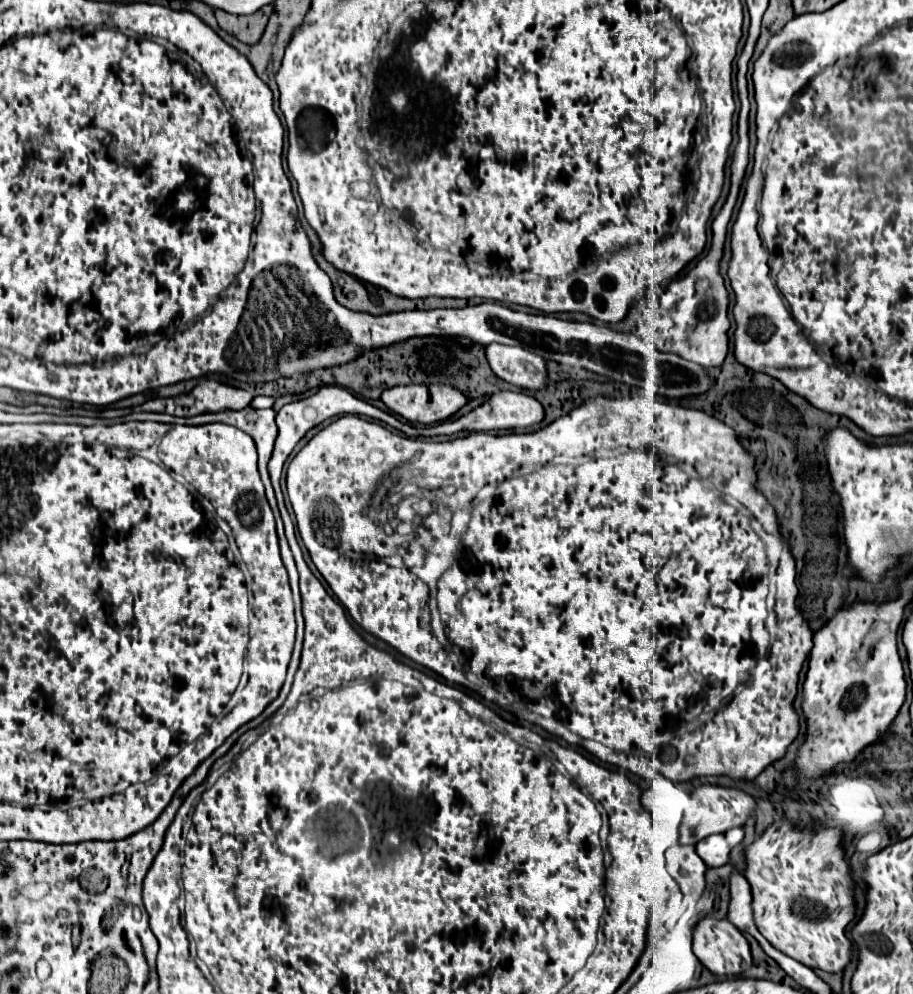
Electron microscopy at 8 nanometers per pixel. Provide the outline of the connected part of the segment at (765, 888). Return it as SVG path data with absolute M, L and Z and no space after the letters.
M776 821L746 849L746 879L752 887L752 909L758 931L788 957L804 963L810 969L822 969L830 973L840 973L850 961L850 941L846 939L844 931L846 925L854 919L852 879L840 849L840 837L840 829L822 827L816 831L800 831L788 821Z

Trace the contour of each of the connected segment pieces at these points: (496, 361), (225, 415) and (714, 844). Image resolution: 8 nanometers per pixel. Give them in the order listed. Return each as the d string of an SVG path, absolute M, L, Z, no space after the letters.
M492 343L486 347L486 359L492 371L512 385L524 389L542 389L546 385L544 359L530 351L524 351L522 347Z
M246 407L242 411L220 411L220 413L204 413L188 419L190 425L204 425L204 423L228 423L234 425L242 431L246 431L258 447L258 469L262 483L266 487L266 497L270 501L270 507L276 509L276 499L274 499L274 489L270 485L270 477L266 471L268 459L272 455L274 439L276 439L276 423L274 423L274 411L272 409L252 409Z
M722 833L710 835L708 839L696 843L696 853L708 867L722 867L730 861L730 845L726 843L726 837Z

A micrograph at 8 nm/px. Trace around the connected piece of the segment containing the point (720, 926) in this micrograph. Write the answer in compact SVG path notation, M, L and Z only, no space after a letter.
M702 919L694 927L694 955L718 977L738 977L752 967L752 955L746 937L726 919Z

